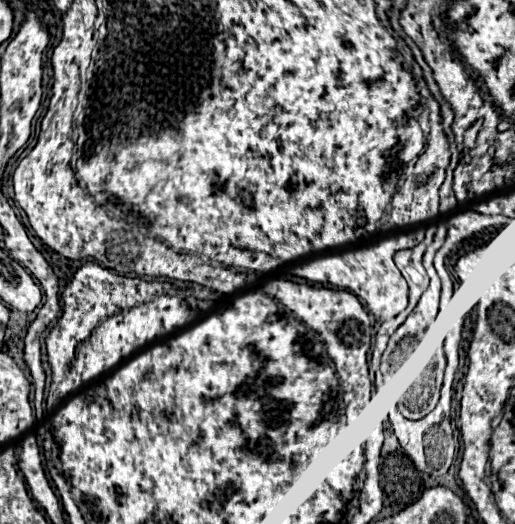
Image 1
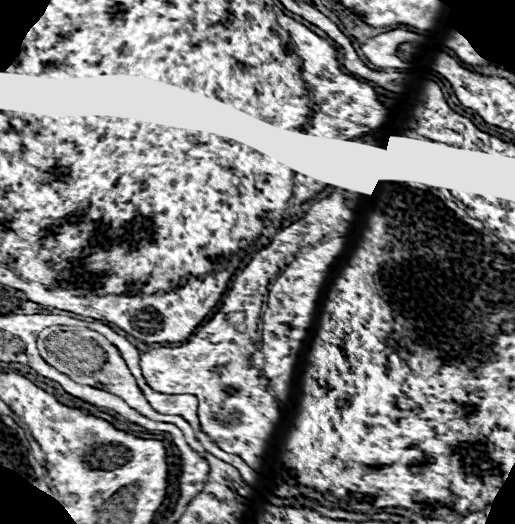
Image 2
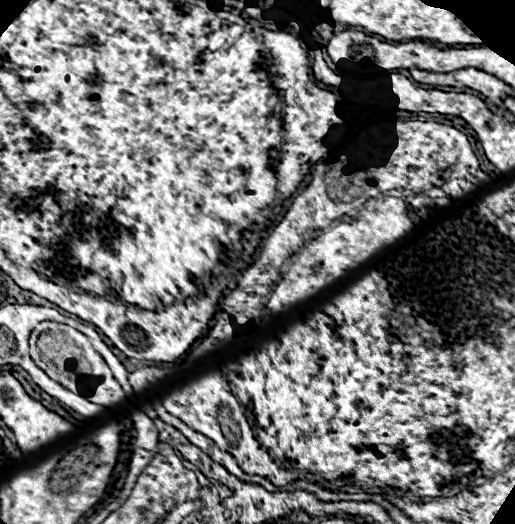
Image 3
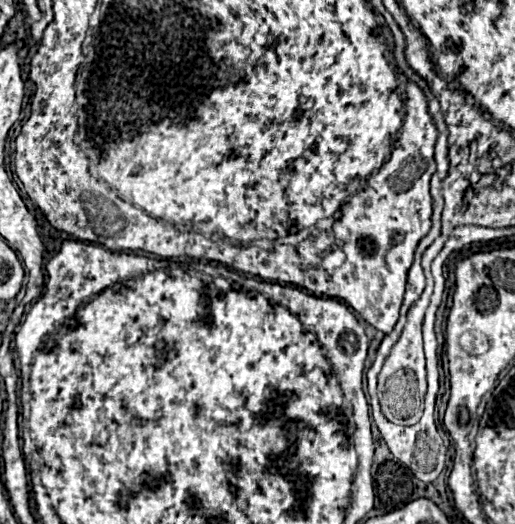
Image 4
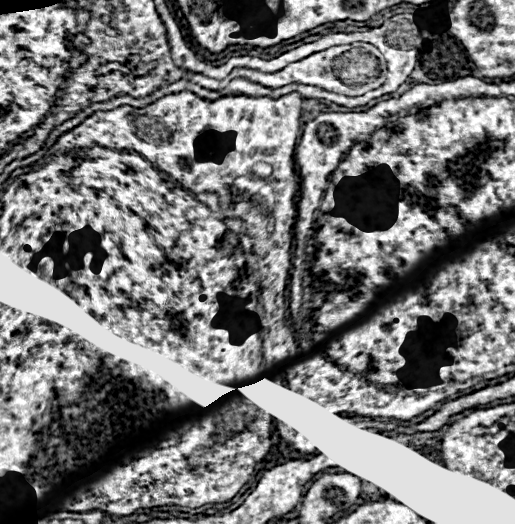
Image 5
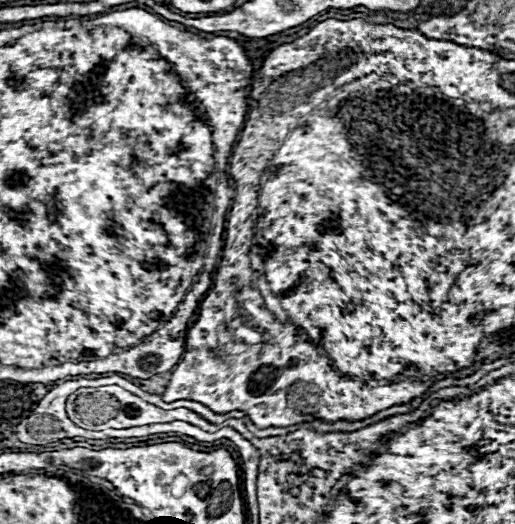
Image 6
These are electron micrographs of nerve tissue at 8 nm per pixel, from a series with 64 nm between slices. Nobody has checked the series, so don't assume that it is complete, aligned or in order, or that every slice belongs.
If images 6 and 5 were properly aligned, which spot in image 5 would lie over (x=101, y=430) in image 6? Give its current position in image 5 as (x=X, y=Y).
(x=347, y=42)

